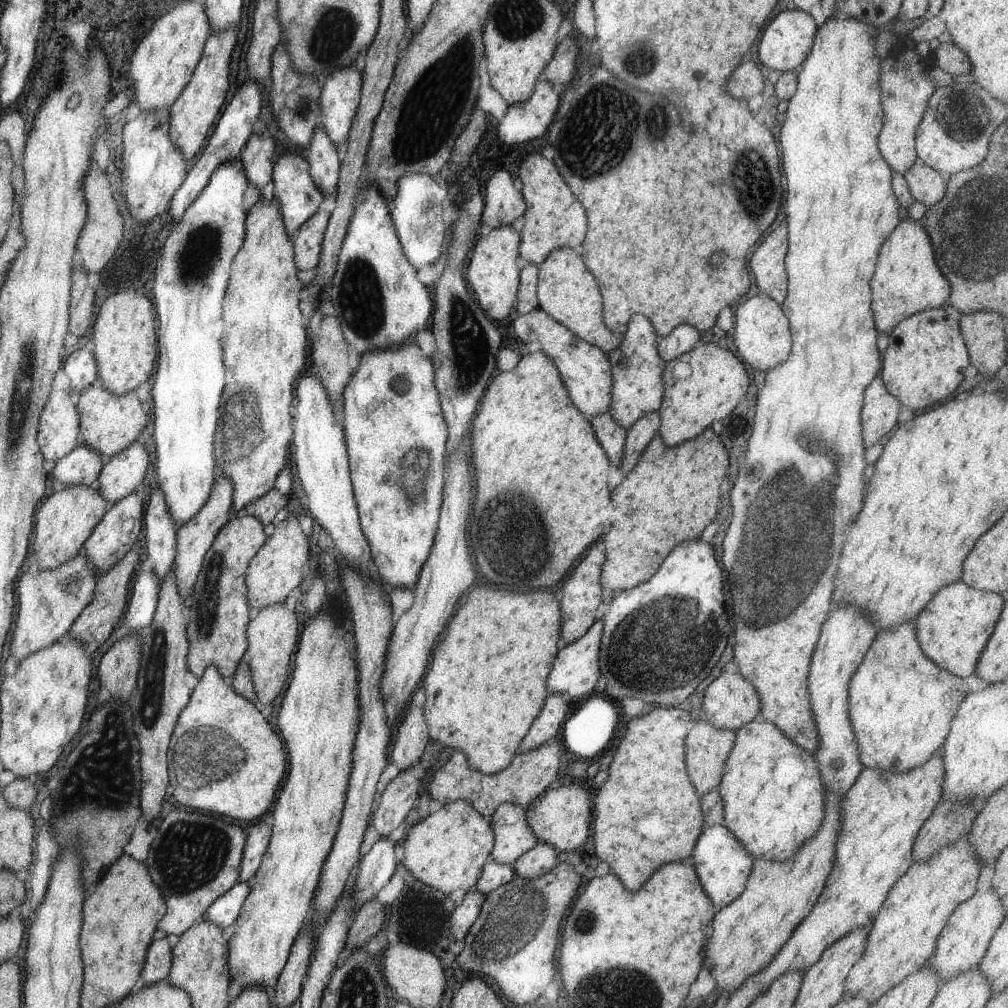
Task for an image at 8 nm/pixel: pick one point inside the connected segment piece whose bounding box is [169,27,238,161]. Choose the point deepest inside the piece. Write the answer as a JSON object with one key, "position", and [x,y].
{"position":[191,119]}

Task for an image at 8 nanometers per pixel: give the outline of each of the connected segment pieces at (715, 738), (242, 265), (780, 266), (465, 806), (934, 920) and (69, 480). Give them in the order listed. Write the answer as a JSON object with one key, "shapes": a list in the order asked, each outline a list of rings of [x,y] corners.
{"shapes":[[[[702,720],[692,726],[685,738],[685,765],[690,782],[699,796],[717,790],[726,772],[725,764],[733,746],[736,733],[732,729],[719,729]]],[[[260,196],[250,208],[250,234],[246,234],[246,246],[234,262],[234,274],[230,274],[230,290],[226,290],[226,322],[230,322],[230,334],[226,334],[226,362],[230,362],[230,374],[226,374],[224,402],[226,402],[226,426],[224,442],[227,457],[217,459],[217,475],[226,475],[235,487],[234,512],[240,511],[256,498],[261,498],[275,488],[275,479],[288,460],[289,447],[293,442],[293,417],[290,406],[295,398],[296,378],[306,366],[306,346],[310,344],[303,312],[299,307],[300,293],[305,287],[298,278],[295,252],[291,236],[283,223],[283,216],[276,199],[270,202]]],[[[780,224],[764,238],[764,242],[749,258],[749,269],[756,278],[760,294],[775,300],[778,304],[786,300],[786,288],[788,288],[786,250],[788,250],[786,226]]],[[[463,800],[454,801],[442,805],[442,808],[427,818],[418,820],[410,828],[407,836],[400,845],[401,869],[410,873],[420,882],[427,884],[431,889],[442,891],[449,895],[454,890],[464,890],[468,892],[474,889],[477,880],[480,878],[483,866],[490,860],[490,851],[494,844],[494,831],[491,827],[490,819],[483,817],[470,803]]],[[[962,837],[953,845],[942,847],[928,862],[916,863],[914,861],[907,873],[894,883],[882,908],[877,912],[872,922],[872,928],[869,928],[864,956],[854,964],[844,984],[843,998],[860,996],[860,998],[866,998],[873,1005],[882,994],[901,983],[906,976],[914,974],[914,970],[927,964],[936,950],[938,937],[944,930],[950,914],[977,892],[976,884],[978,884],[982,866],[979,858],[971,849],[967,837]]],[[[78,446],[69,456],[57,461],[51,473],[57,487],[81,485],[96,490],[105,462],[97,451]]]]}

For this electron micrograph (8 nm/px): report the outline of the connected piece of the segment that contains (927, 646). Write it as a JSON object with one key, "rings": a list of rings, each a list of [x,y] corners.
{"rings":[[[963,582],[942,588],[914,622],[922,652],[936,666],[953,676],[964,679],[974,674],[978,659],[994,632],[1005,602],[1006,597],[1002,595],[968,588]]]}

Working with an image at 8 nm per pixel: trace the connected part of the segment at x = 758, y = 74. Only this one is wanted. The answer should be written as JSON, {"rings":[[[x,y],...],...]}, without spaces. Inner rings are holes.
{"rings":[[[744,62],[734,70],[734,74],[728,80],[728,92],[734,98],[747,101],[756,94],[762,94],[764,90],[764,77],[760,68],[754,62]]]}

